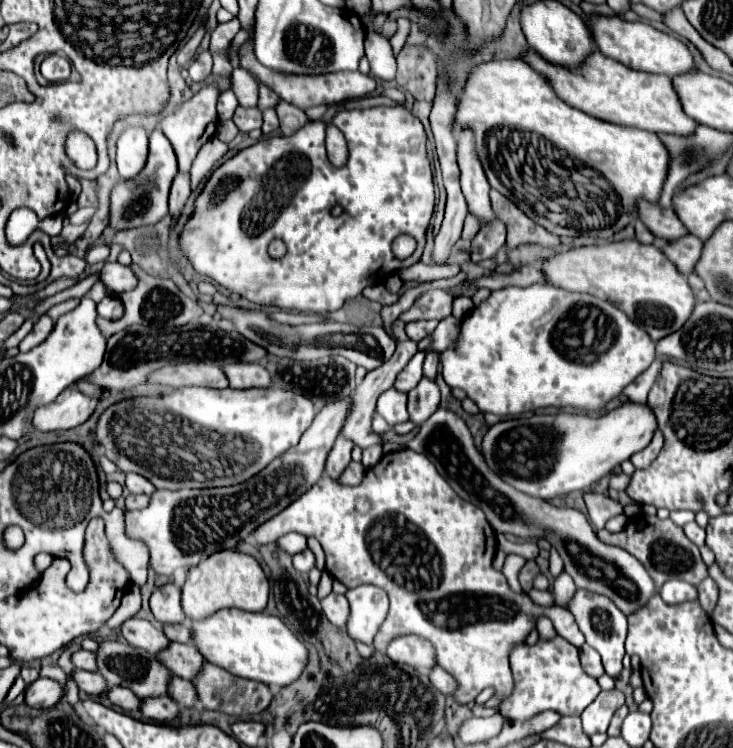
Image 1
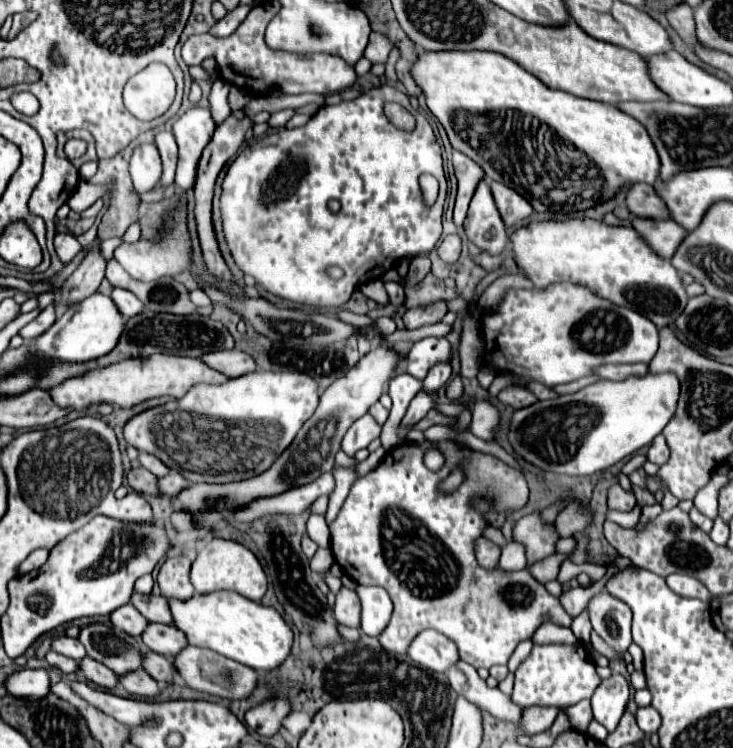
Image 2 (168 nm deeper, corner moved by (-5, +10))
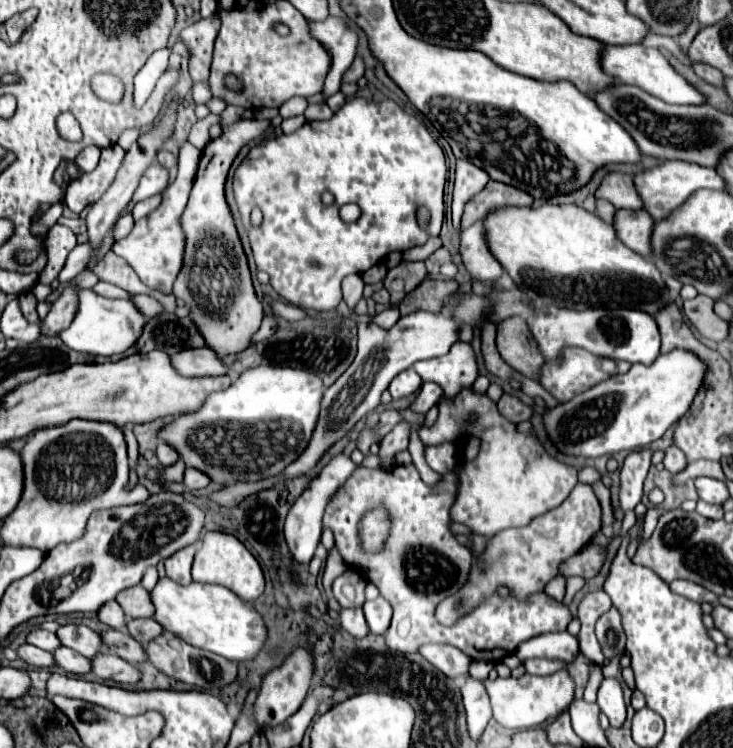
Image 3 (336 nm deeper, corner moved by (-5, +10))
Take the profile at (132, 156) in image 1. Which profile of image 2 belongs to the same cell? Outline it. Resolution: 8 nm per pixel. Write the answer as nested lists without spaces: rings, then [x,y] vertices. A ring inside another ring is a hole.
[[[141,144],[129,164],[135,190],[139,194],[151,192],[161,178],[161,158],[155,144]]]

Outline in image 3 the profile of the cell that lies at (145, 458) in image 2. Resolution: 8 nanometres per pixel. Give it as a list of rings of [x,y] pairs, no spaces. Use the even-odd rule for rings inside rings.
[[[159,444],[157,450],[155,450],[155,456],[157,456],[161,466],[171,466],[171,464],[175,464],[179,460],[179,456],[175,454],[175,450],[169,444]]]

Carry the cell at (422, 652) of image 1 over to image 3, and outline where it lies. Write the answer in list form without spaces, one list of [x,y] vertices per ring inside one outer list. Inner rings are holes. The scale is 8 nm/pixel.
[[[423,644],[419,654],[449,678],[465,676],[471,658],[451,644]]]

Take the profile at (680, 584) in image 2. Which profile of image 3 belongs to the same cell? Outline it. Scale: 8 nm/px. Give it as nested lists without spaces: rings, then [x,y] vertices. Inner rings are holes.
[[[673,580],[669,586],[671,586],[671,590],[673,590],[675,594],[681,594],[681,596],[685,596],[685,598],[689,598],[689,600],[699,602],[699,604],[701,604],[701,602],[717,604],[717,596],[715,596],[713,592],[705,590],[703,586],[695,584],[695,582],[689,582],[689,580]]]

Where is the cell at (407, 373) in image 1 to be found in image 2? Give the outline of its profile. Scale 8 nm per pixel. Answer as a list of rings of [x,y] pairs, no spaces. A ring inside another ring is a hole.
[[[423,338],[413,344],[405,368],[417,380],[425,380],[429,368],[437,362],[451,362],[451,344],[445,338]]]

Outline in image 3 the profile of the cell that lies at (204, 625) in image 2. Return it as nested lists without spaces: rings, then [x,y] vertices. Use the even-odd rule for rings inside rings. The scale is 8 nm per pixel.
[[[161,578],[151,590],[151,600],[155,604],[155,620],[169,632],[177,634],[191,646],[221,654],[223,658],[235,662],[255,660],[257,654],[267,644],[267,626],[263,616],[247,602],[243,602],[229,588],[217,584],[189,584],[177,586],[169,578]]]

